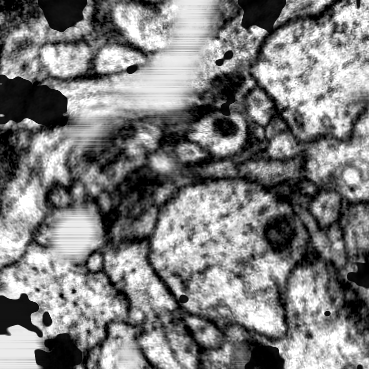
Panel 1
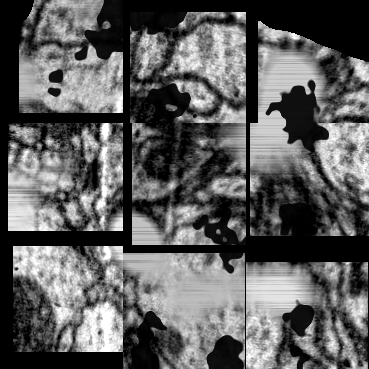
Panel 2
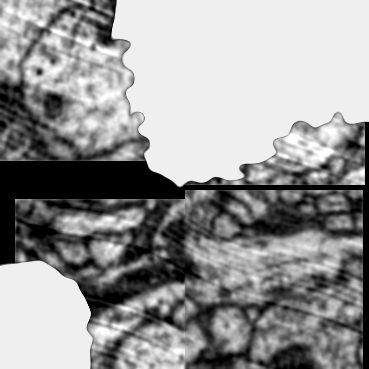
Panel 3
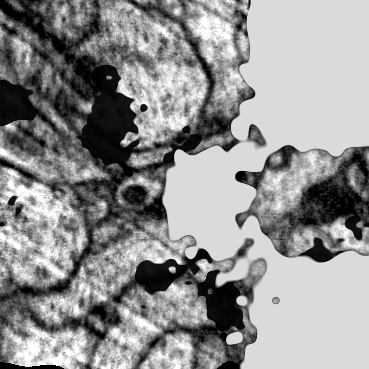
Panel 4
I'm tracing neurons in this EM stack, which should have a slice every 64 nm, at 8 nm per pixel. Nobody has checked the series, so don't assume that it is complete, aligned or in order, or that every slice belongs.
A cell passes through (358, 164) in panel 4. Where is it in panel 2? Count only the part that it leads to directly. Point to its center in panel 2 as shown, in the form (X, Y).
(50, 158)

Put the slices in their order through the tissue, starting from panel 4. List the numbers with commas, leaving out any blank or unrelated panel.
4, 1, 3, 2

